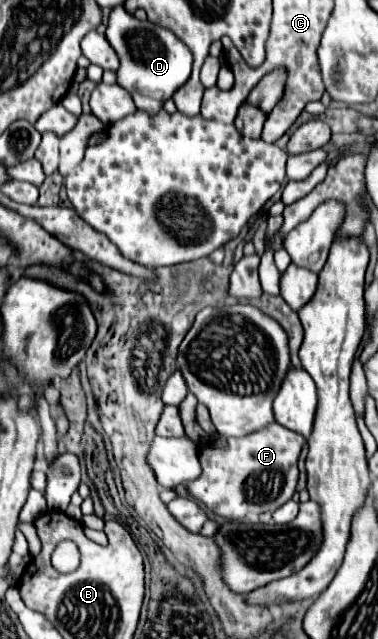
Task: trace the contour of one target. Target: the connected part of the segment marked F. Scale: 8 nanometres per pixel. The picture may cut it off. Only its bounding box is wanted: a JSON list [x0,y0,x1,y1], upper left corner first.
[185,422,305,518]

